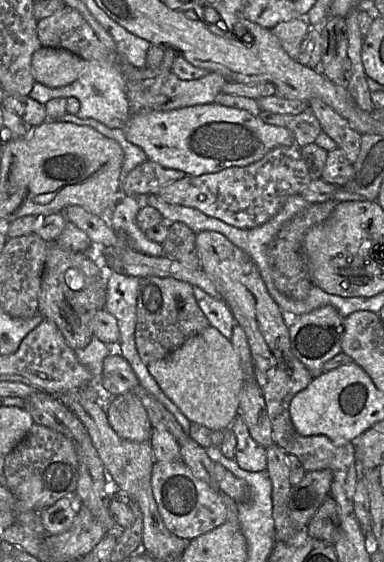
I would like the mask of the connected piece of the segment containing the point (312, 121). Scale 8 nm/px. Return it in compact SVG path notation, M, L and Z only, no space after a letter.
M309 107L295 115L261 111L258 117L267 124L289 130L294 137L295 144L298 146L313 143L322 132L318 120Z

